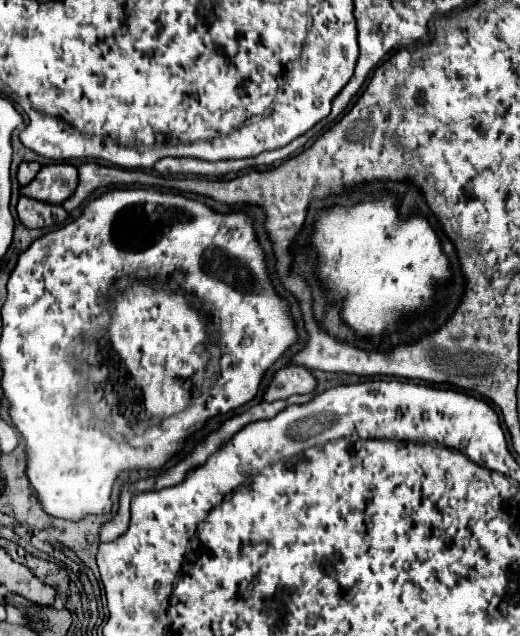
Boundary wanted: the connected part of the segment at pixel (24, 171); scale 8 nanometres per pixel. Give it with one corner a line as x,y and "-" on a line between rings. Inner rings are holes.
23,162
23,164
19,166
19,172
17,172
19,184
21,184
21,186
27,186
27,182
31,182
31,180
37,176
39,170
41,170
41,164
37,164
37,162

